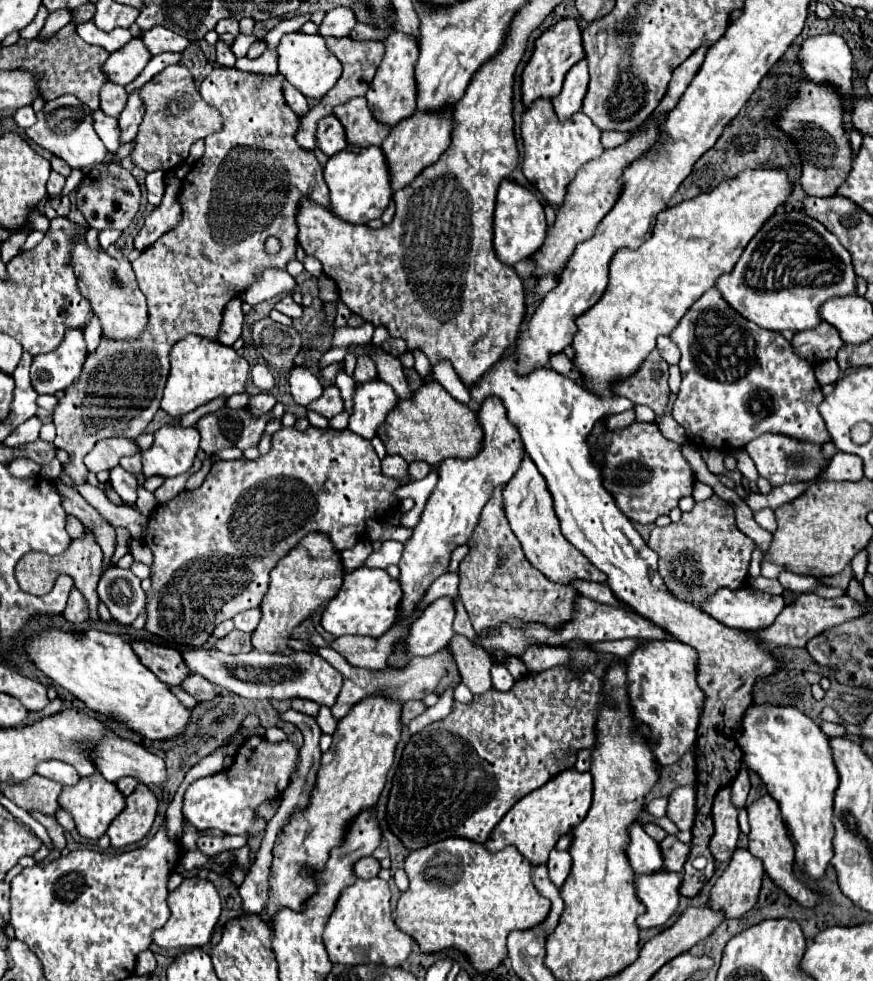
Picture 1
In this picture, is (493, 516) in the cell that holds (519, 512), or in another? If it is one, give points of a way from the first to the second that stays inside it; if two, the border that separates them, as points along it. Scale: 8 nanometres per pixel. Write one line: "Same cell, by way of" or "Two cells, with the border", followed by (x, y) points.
Two cells, with the border (504, 488), (504, 514), (507, 516), (511, 531), (519, 540), (525, 557), (549, 581), (557, 583)

